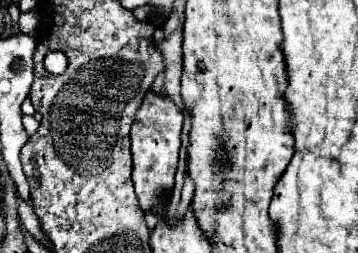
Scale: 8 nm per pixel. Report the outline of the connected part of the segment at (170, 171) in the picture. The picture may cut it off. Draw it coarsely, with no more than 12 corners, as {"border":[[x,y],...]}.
{"border":[[149,91],[131,125],[139,205],[163,213],[183,113]]}

